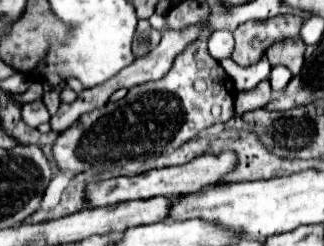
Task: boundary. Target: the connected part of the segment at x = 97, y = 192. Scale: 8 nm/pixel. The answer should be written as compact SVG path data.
M222 150L218 154L202 154L182 166L168 166L168 168L148 170L148 172L132 176L132 178L112 178L112 180L88 184L86 200L90 206L112 206L118 202L128 202L128 200L146 200L146 198L154 198L154 196L180 196L180 194L184 196L190 192L202 192L210 186L218 184L218 180L222 180L222 176L234 172L236 164L238 164L236 160L238 160L238 156L234 154L234 150Z

